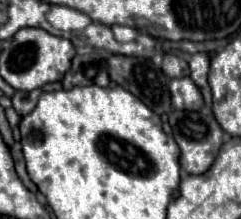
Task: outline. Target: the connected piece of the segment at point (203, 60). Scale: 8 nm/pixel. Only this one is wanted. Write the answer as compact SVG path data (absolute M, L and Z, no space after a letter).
M197 52L191 56L189 60L189 68L191 68L191 78L193 82L199 86L205 106L211 106L211 90L207 84L207 74L209 74L209 54L205 52Z

